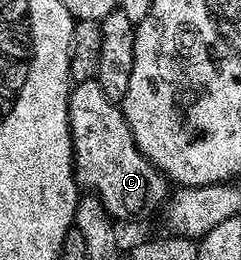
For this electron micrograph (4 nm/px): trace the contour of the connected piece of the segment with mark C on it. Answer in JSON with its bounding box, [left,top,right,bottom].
[69,79,171,220]

